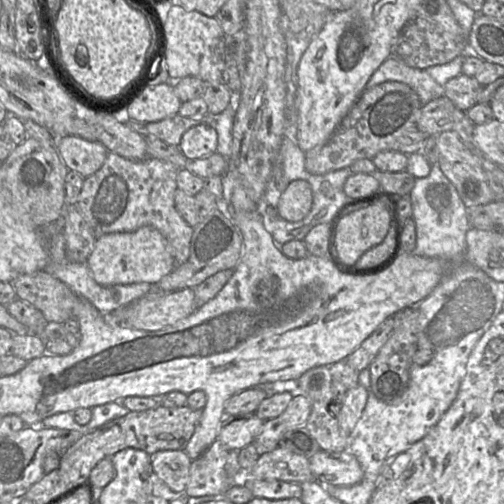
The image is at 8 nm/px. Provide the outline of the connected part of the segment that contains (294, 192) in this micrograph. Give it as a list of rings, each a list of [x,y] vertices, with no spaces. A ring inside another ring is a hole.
[[[295,180],[281,193],[276,214],[288,222],[298,222],[308,215],[312,203],[310,185],[304,180]]]

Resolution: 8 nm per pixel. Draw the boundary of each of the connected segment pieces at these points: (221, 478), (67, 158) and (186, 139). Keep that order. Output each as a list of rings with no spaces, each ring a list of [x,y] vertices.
[[[217,438],[200,457],[191,460],[189,481],[185,489],[188,498],[225,494],[233,484],[225,470],[227,451]]]
[[[75,135],[57,136],[56,148],[67,168],[84,178],[98,171],[109,153],[99,141]]]
[[[201,122],[183,134],[178,147],[189,160],[208,156],[217,152],[217,131],[211,122]]]

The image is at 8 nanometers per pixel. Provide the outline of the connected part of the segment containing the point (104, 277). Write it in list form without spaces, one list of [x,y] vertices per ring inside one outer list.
[[[152,226],[96,238],[94,249],[85,263],[94,280],[101,286],[135,283],[155,285],[175,269],[174,258],[165,237]]]

